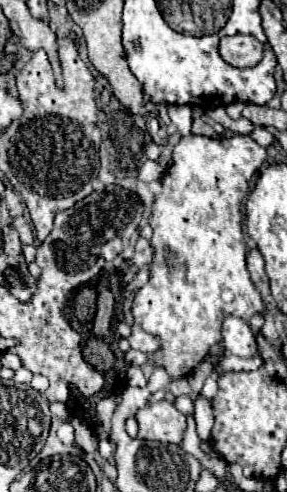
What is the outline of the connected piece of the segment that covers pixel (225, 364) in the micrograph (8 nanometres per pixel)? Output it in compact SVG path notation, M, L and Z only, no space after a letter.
M259 353L251 359L239 359L235 355L221 355L221 357L215 357L215 365L217 365L215 367L217 373L223 373L223 371L253 371L253 369L259 369L263 365L263 359L261 359Z

